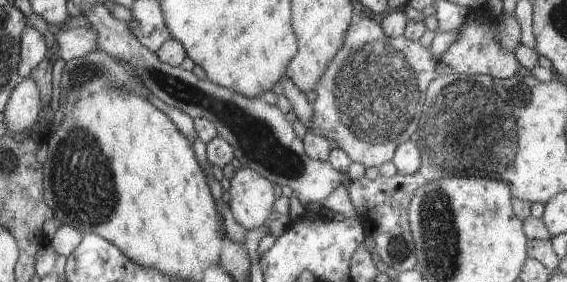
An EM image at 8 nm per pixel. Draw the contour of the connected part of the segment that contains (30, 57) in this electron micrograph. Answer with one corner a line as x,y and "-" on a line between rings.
28,25
24,29
20,43
20,77
22,79
30,77
30,73
44,61
46,53
48,53
46,37
36,27

